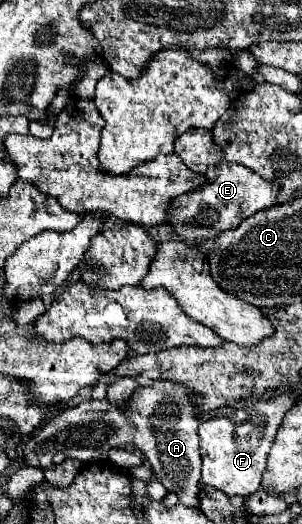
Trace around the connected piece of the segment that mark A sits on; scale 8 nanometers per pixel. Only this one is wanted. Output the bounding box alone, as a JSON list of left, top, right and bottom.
[23,378,201,508]

